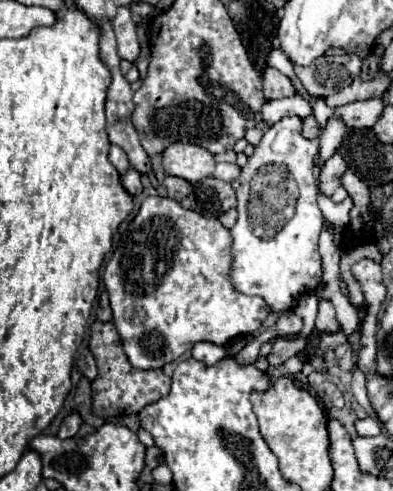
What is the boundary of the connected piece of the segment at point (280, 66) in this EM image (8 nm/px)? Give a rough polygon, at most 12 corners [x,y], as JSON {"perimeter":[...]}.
{"perimeter":[[273,50],[267,58],[269,66],[287,74],[295,88],[309,100],[311,96],[299,84],[293,64],[279,50]]}

